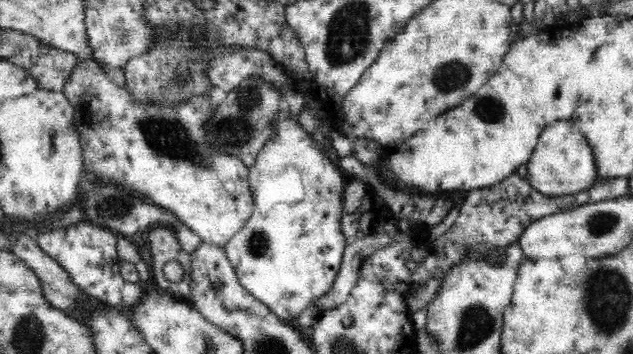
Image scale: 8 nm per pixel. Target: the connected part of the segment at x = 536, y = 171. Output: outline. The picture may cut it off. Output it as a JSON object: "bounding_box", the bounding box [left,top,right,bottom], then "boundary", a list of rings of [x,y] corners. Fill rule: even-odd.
{"bounding_box":[529,121,597,195],"boundary":[[[555,121],[543,129],[529,159],[529,184],[543,195],[569,195],[589,189],[597,181],[597,165],[587,138],[575,131],[571,121]]]}

